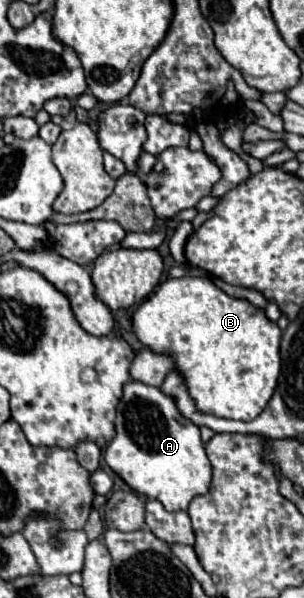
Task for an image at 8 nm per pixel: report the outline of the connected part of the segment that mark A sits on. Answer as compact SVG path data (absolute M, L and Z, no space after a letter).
M129 380L123 386L123 398L117 404L115 438L107 444L105 462L135 492L145 494L147 498L159 500L169 512L187 510L189 502L195 496L207 494L209 482L211 482L211 462L205 454L205 444L199 436L199 428L179 412L179 408L175 406L175 400L167 398L167 394L163 394L161 388L147 386L137 380Z

